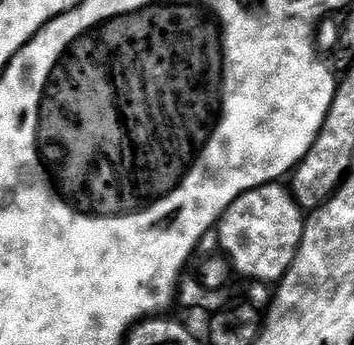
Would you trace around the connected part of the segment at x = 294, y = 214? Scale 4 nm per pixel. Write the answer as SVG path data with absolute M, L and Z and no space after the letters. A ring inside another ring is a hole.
M271 182L268 186L258 186L233 200L217 223L217 235L223 245L222 253L229 259L236 275L244 274L259 282L278 283L287 275L288 268L293 264L295 253L299 250L305 211L297 204L294 194L286 185Z

